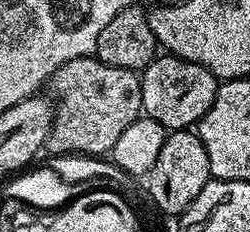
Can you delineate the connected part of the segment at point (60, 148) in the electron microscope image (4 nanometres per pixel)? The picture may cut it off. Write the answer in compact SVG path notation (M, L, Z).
M94 55L65 62L49 81L55 116L51 119L46 151L52 157L79 153L99 158L110 153L113 142L143 112L139 82L140 77L132 69L115 68L96 60Z

